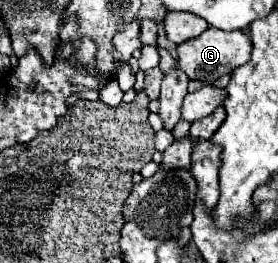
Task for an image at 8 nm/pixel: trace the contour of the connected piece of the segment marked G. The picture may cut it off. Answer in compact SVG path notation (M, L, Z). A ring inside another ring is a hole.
M208 28L198 38L186 40L178 46L178 66L188 74L192 80L202 80L204 84L210 84L224 74L230 74L234 68L246 64L252 54L252 40L248 34L240 30L220 30L220 28Z

